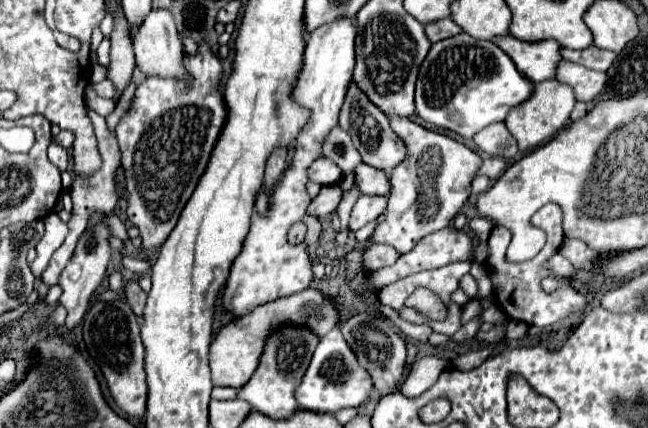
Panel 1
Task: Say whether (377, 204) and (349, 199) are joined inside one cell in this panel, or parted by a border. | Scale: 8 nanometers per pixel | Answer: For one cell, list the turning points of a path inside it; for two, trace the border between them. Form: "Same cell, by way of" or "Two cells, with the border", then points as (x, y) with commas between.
Two cells, with the border (349, 229), (350, 215), (352, 213), (352, 209), (354, 208), (354, 205), (356, 204), (356, 201), (358, 201), (361, 194)

